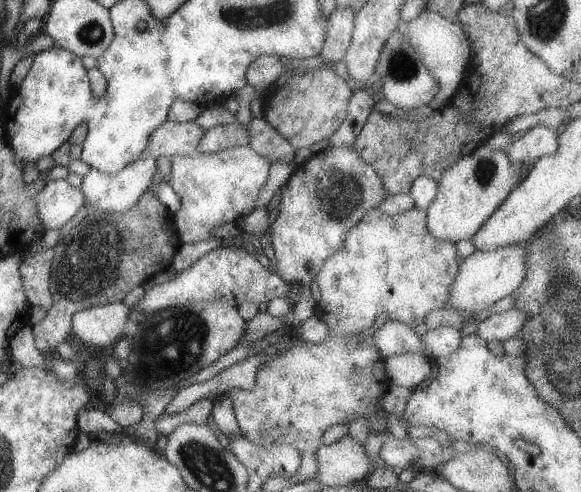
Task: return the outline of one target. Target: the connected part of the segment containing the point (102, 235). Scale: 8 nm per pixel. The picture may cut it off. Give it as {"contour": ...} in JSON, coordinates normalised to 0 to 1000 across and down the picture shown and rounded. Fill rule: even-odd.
{"contour":[[[265,386],[248,390],[241,411],[215,431],[172,431],[148,439],[120,476],[93,504],[90,545],[84,563],[90,624],[76,650],[55,667],[59,707],[67,715],[91,720],[122,677],[124,642],[146,628],[210,612],[213,602],[241,577],[251,575],[263,559],[294,543],[298,526],[313,494],[301,463],[301,435],[272,402]]]}

